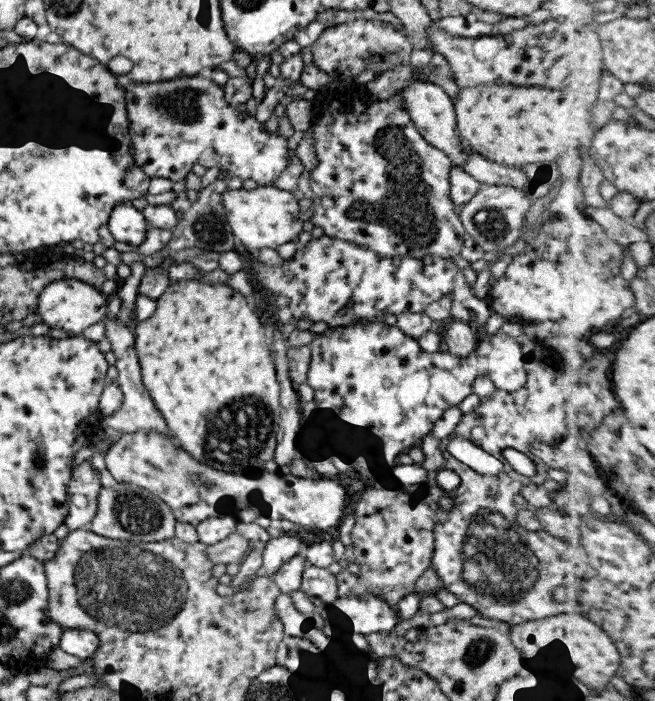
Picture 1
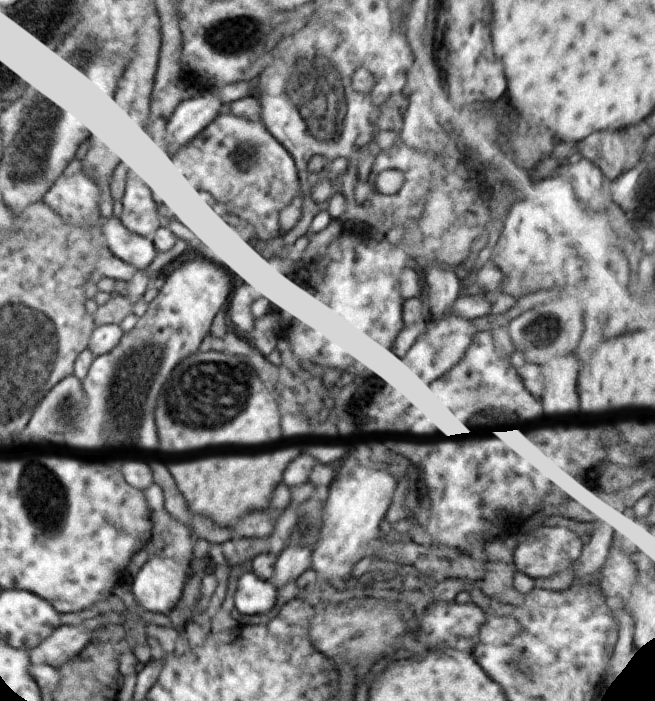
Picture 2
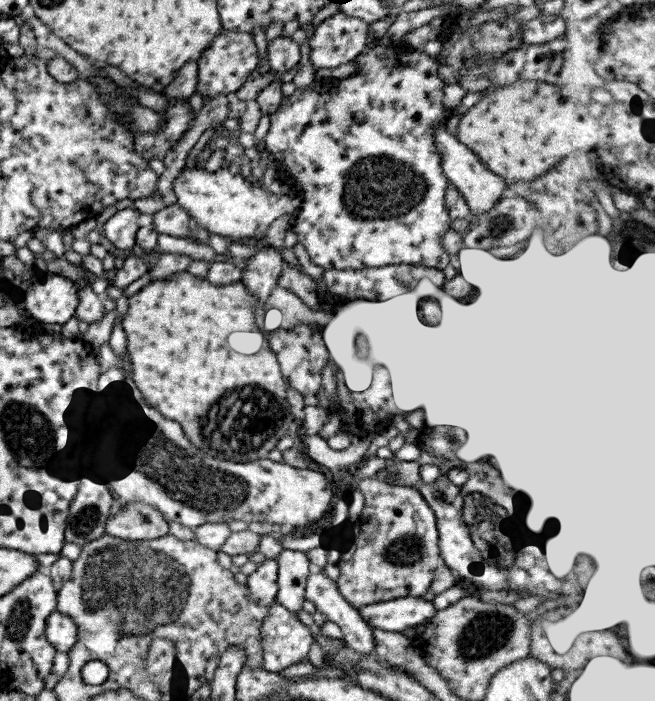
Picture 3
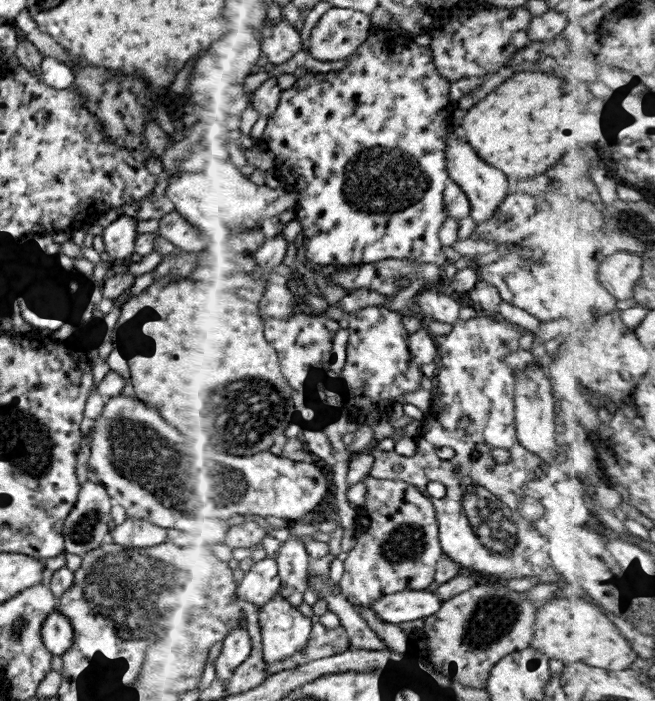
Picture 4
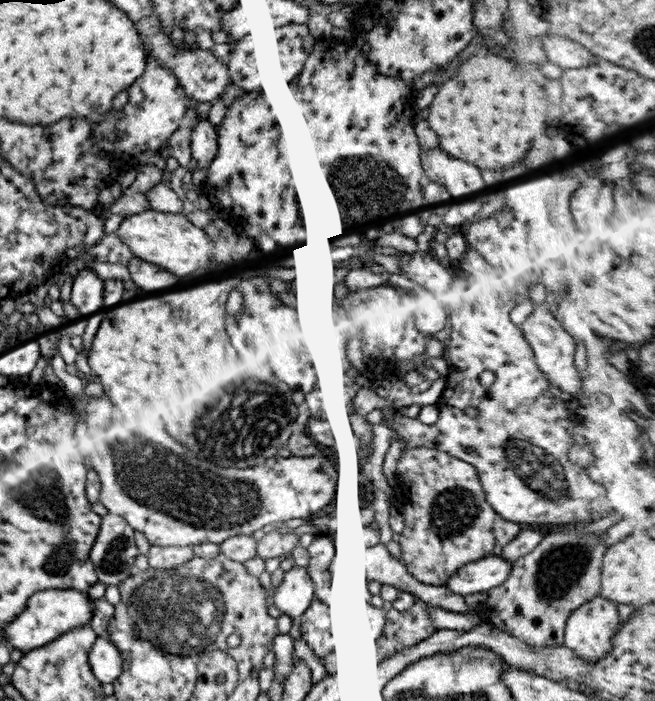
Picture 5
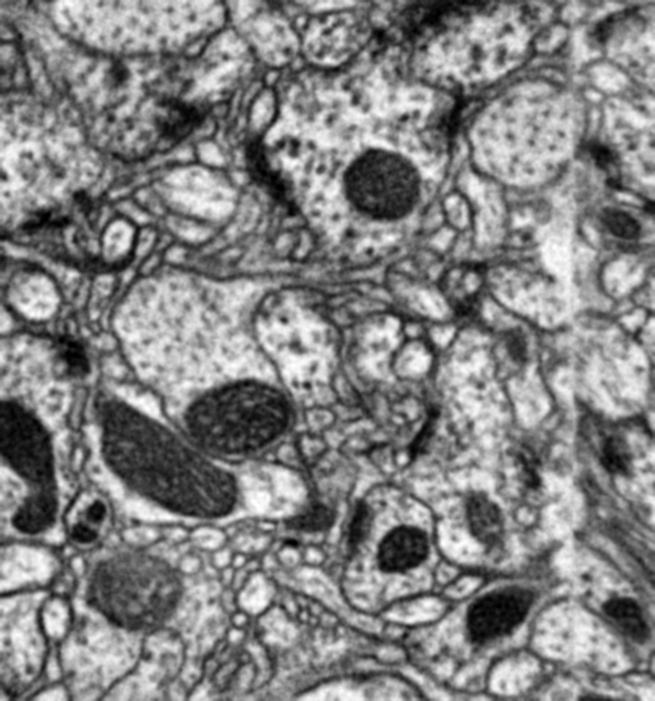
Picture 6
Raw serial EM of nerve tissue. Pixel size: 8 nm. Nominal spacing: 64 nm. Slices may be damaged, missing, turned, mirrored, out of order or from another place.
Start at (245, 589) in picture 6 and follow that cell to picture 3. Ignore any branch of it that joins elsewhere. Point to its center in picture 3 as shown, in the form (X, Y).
(261, 584)

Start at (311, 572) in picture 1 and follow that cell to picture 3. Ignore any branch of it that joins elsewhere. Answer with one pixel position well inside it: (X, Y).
(357, 635)

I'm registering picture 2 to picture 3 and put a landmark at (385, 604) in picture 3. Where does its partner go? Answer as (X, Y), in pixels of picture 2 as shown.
(193, 132)

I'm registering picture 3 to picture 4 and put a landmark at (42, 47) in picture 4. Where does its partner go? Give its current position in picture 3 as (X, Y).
(43, 41)

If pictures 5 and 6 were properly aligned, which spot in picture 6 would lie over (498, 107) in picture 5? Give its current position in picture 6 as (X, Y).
(537, 127)

